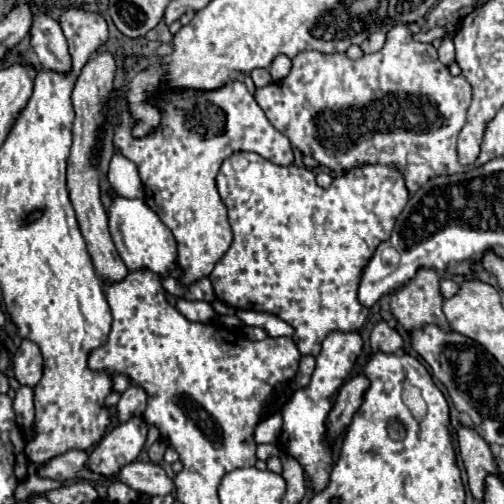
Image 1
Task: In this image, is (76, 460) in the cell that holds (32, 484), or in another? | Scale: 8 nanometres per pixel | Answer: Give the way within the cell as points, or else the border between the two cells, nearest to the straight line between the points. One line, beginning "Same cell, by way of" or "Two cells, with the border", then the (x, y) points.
Two cells, with the border (35, 472), (40, 477), (46, 479), (53, 479), (54, 481), (59, 481), (61, 484)

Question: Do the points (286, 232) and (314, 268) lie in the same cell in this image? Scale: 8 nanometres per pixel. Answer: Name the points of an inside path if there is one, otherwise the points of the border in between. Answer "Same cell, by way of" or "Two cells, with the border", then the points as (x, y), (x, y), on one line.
Same cell, by way of (297, 250), (309, 256), (313, 268)

